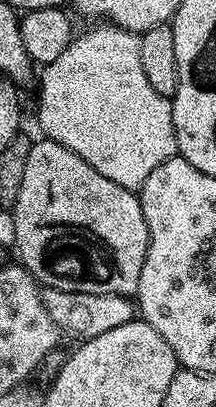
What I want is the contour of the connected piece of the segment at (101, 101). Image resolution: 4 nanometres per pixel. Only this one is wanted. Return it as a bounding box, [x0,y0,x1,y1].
[37,22,176,190]

